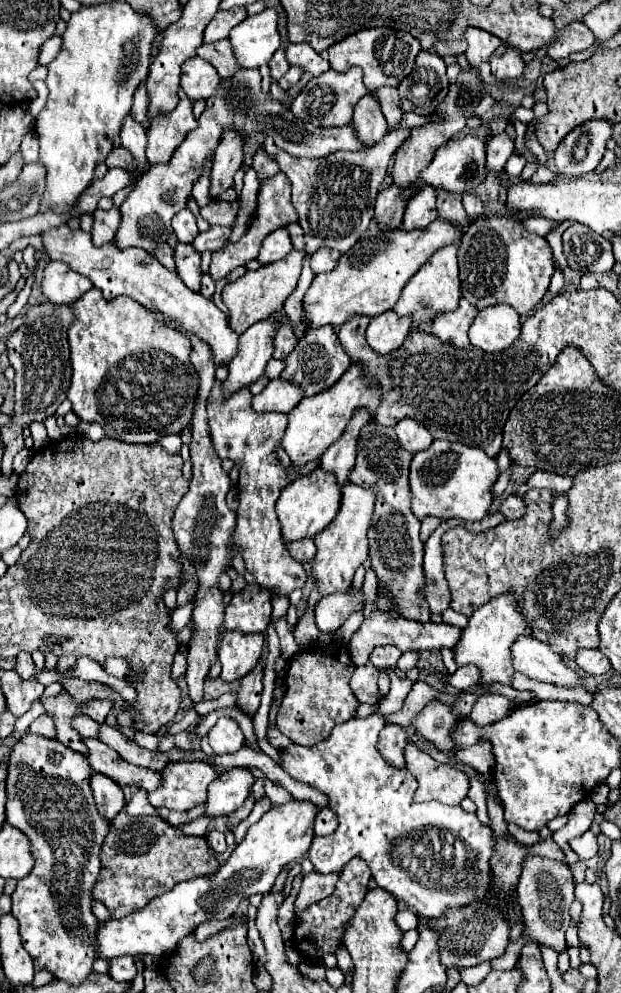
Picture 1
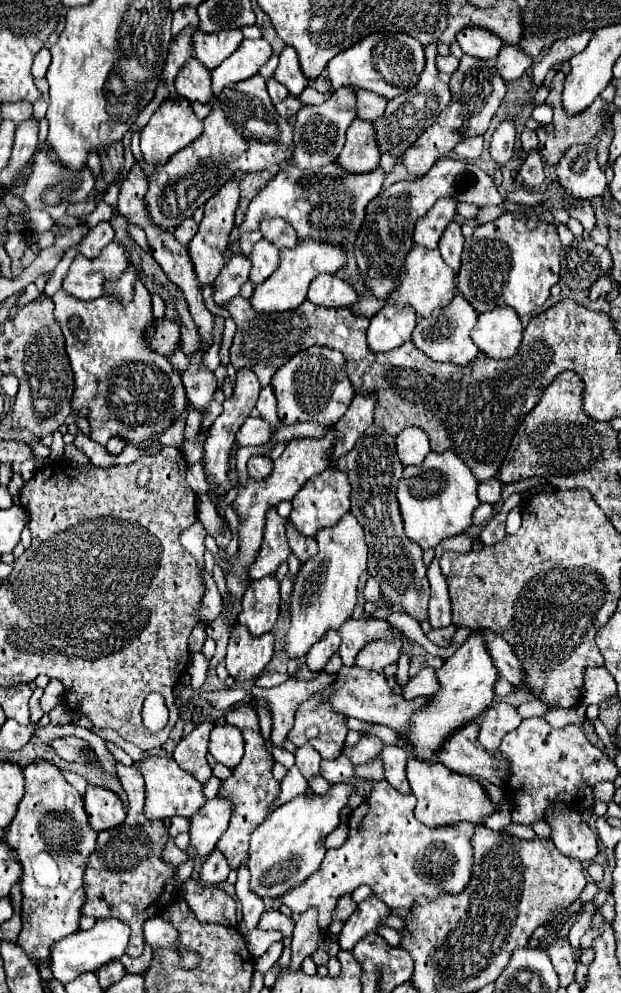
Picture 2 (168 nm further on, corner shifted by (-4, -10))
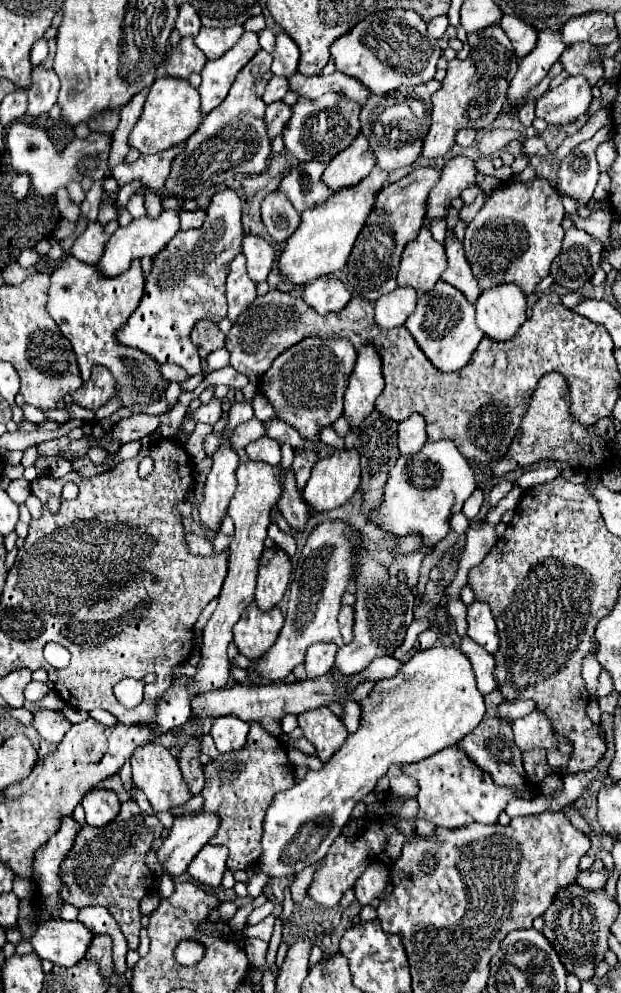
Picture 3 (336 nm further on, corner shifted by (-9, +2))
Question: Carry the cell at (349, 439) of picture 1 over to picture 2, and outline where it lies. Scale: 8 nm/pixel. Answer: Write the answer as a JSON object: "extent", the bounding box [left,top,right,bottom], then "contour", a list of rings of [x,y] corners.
{"extent":[333,394,375,464],"contour":[[[355,394],[349,410],[337,422],[339,436],[337,436],[335,448],[333,448],[335,464],[339,458],[343,458],[347,452],[351,452],[351,448],[355,446],[359,436],[363,436],[363,432],[373,424],[373,410],[375,410],[375,396]]]}

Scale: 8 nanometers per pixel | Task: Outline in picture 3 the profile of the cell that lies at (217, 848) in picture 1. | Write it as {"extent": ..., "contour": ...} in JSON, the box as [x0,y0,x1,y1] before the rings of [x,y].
{"extent":[188,844,228,888],"contour":[[[206,844],[188,866],[188,874],[192,876],[194,882],[202,882],[206,886],[216,888],[220,886],[222,876],[226,872],[226,858],[228,848]]]}

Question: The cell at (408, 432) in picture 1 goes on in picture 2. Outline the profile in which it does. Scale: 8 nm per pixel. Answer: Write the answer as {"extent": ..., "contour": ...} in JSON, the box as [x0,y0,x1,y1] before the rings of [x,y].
{"extent":[397,428,431,466],"contour":[[[405,428],[397,436],[397,454],[403,462],[403,466],[419,464],[425,460],[425,456],[431,452],[427,434],[419,428]]]}

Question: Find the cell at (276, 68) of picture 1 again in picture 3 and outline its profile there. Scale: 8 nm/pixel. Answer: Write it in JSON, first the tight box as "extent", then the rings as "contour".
{"extent":[264,76,288,104],"contour":[[[272,76],[272,80],[268,82],[266,90],[264,90],[264,104],[272,104],[276,100],[282,100],[282,96],[288,92],[288,80],[282,76]]]}

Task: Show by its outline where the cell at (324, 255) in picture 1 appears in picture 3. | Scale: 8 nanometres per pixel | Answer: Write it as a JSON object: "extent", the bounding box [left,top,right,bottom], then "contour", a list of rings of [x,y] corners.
{"extent":[302,276,350,314],"contour":[[[324,276],[304,286],[302,300],[318,314],[336,314],[350,302],[350,292],[340,280]]]}

